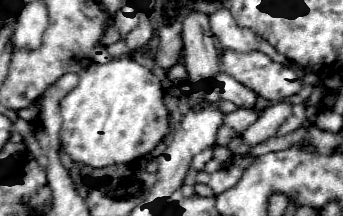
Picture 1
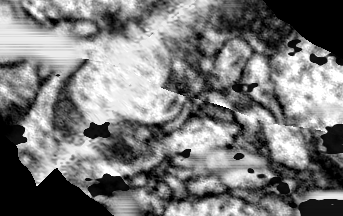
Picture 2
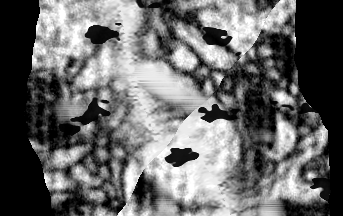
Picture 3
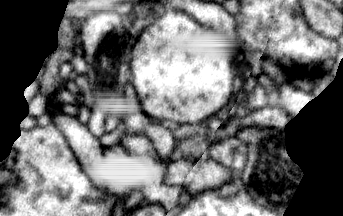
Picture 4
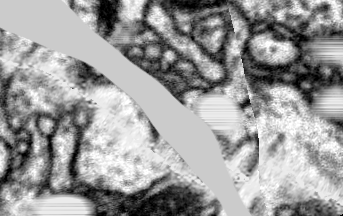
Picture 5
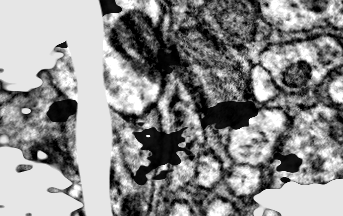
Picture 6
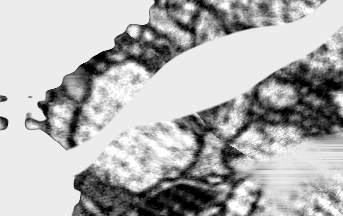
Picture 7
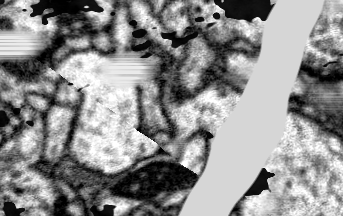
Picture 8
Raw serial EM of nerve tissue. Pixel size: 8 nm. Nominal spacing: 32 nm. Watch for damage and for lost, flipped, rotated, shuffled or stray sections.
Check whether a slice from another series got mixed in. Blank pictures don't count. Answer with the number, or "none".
6

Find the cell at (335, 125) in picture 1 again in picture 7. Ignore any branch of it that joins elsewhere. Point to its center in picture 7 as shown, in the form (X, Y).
(341, 135)

